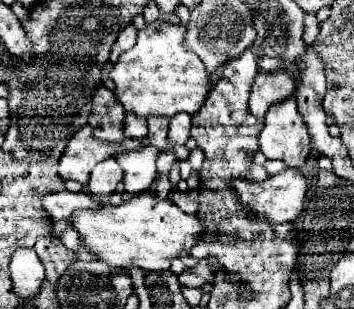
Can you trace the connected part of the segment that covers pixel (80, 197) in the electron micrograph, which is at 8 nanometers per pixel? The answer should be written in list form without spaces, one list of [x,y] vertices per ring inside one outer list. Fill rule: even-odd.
[[[58,192],[58,194],[46,194],[44,196],[44,208],[46,212],[54,218],[54,220],[66,220],[72,222],[72,214],[74,210],[80,208],[92,208],[92,210],[100,210],[100,204],[96,200],[92,200],[88,194],[84,192]]]

